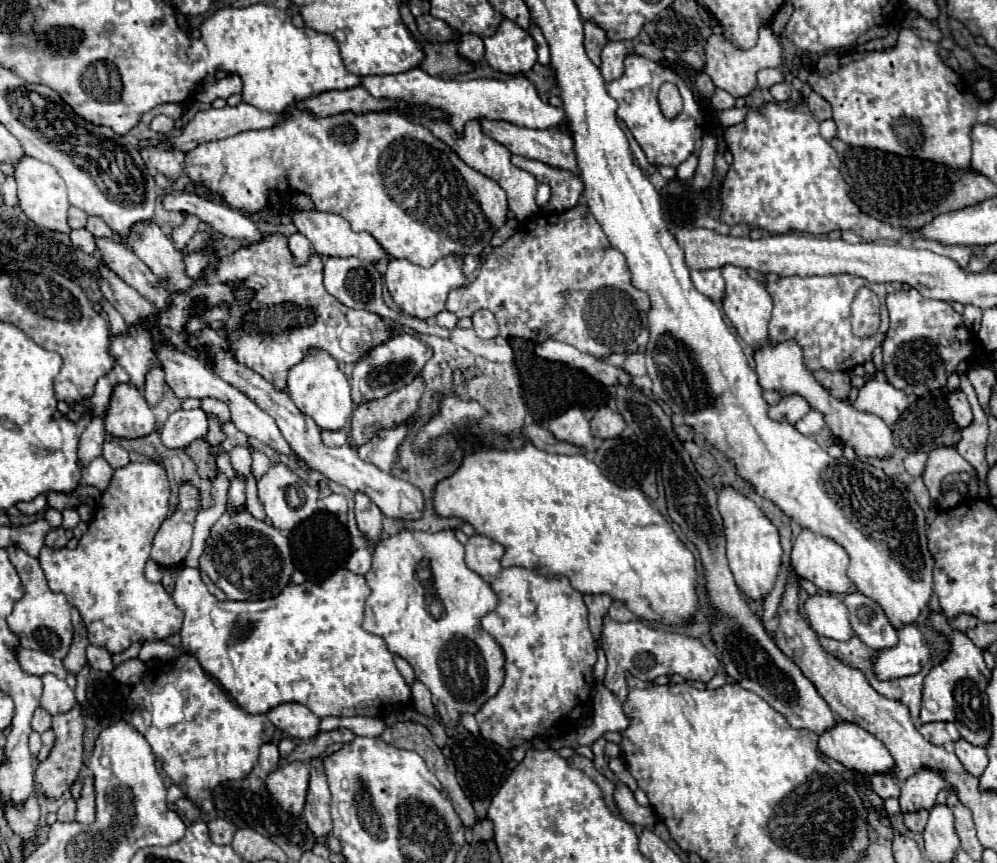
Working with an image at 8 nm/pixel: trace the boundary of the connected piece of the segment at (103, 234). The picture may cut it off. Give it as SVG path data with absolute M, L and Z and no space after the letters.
M89 216L89 220L87 220L87 230L89 230L95 238L113 238L113 232L109 230L109 226L105 226L105 222L101 222L101 218Z

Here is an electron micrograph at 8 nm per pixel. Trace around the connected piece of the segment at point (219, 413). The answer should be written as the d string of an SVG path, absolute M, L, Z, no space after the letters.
M209 397L204 398L203 400L201 400L201 408L207 414L214 414L215 416L217 416L221 420L222 424L226 424L231 421L229 407L223 401Z

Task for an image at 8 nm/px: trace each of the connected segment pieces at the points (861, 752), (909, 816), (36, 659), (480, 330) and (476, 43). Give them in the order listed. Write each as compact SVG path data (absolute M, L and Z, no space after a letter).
M841 722L837 730L821 734L819 746L825 756L865 776L891 774L895 768L895 760L889 750L873 734L851 722Z
M927 810L903 812L903 824L905 824L911 832L923 832L927 818L929 818L929 812L927 812Z
M19 648L17 650L17 658L21 662L21 668L29 674L35 674L35 676L43 676L43 674L55 674L57 678L67 678L65 676L65 668L63 668L63 662L53 658L51 654L45 654L45 652L37 652L37 650L27 650L27 648Z
M477 310L473 316L473 330L477 332L479 338L495 338L499 334L497 322L489 310Z
M461 34L459 38L459 54L473 60L473 62L481 62L485 56L485 48L483 48L483 40L475 34Z

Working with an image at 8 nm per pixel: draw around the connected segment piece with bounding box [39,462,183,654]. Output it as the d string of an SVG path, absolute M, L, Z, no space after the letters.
M133 462L115 470L109 488L103 492L97 506L97 518L89 522L87 532L79 540L75 550L69 548L43 548L39 554L39 564L47 576L49 588L53 592L63 592L69 604L77 606L81 618L89 632L89 642L95 646L105 646L111 654L129 648L133 642L145 640L165 640L167 636L181 630L183 614L175 606L173 598L165 592L161 584L151 584L143 576L143 566L149 560L151 542L157 534L161 522L169 512L169 482L165 470L155 462Z

